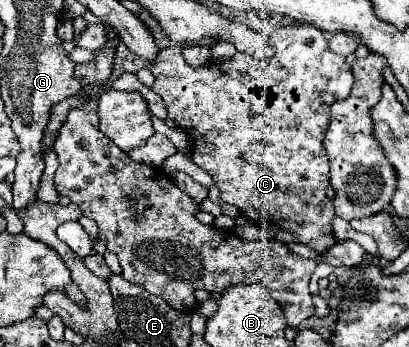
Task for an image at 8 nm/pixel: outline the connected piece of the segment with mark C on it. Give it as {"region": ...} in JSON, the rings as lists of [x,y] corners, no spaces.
{"region":[[[303,23],[303,25],[291,25],[291,27],[277,29],[273,33],[273,45],[275,45],[275,57],[271,57],[269,61],[255,61],[253,57],[247,59],[247,55],[237,53],[225,63],[211,63],[211,65],[205,65],[205,67],[197,67],[197,69],[193,69],[185,63],[185,59],[181,55],[181,51],[183,51],[181,47],[163,49],[157,55],[157,59],[149,65],[151,73],[155,75],[155,83],[153,83],[151,89],[163,97],[165,107],[167,107],[167,117],[171,121],[175,121],[193,139],[191,159],[193,159],[195,165],[199,165],[203,171],[207,171],[213,177],[213,181],[219,189],[221,201],[225,201],[229,205],[235,205],[247,219],[251,219],[255,223],[275,223],[275,225],[279,225],[281,229],[289,231],[295,237],[297,243],[303,243],[309,249],[323,255],[329,249],[329,235],[333,235],[333,227],[331,227],[331,223],[333,223],[333,203],[325,195],[325,187],[329,185],[329,157],[327,157],[327,151],[323,147],[323,139],[325,139],[325,133],[327,133],[329,121],[331,121],[329,109],[337,99],[347,97],[347,93],[351,91],[351,85],[353,85],[353,75],[351,75],[351,67],[345,63],[345,57],[329,51],[323,31],[319,31],[311,25]]]}

